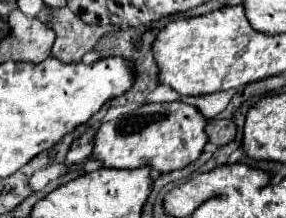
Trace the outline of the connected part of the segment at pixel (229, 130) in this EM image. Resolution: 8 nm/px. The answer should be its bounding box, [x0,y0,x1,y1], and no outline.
[204,118,236,146]

